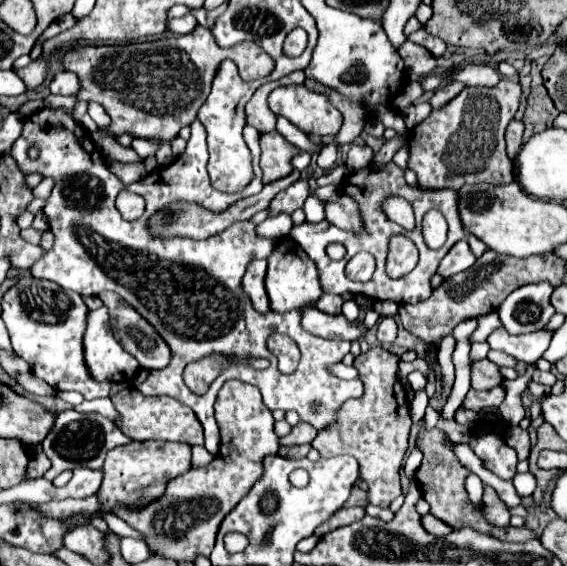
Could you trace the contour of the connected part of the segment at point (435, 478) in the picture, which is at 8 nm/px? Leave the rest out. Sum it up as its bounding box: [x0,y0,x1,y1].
[416,429,538,543]

